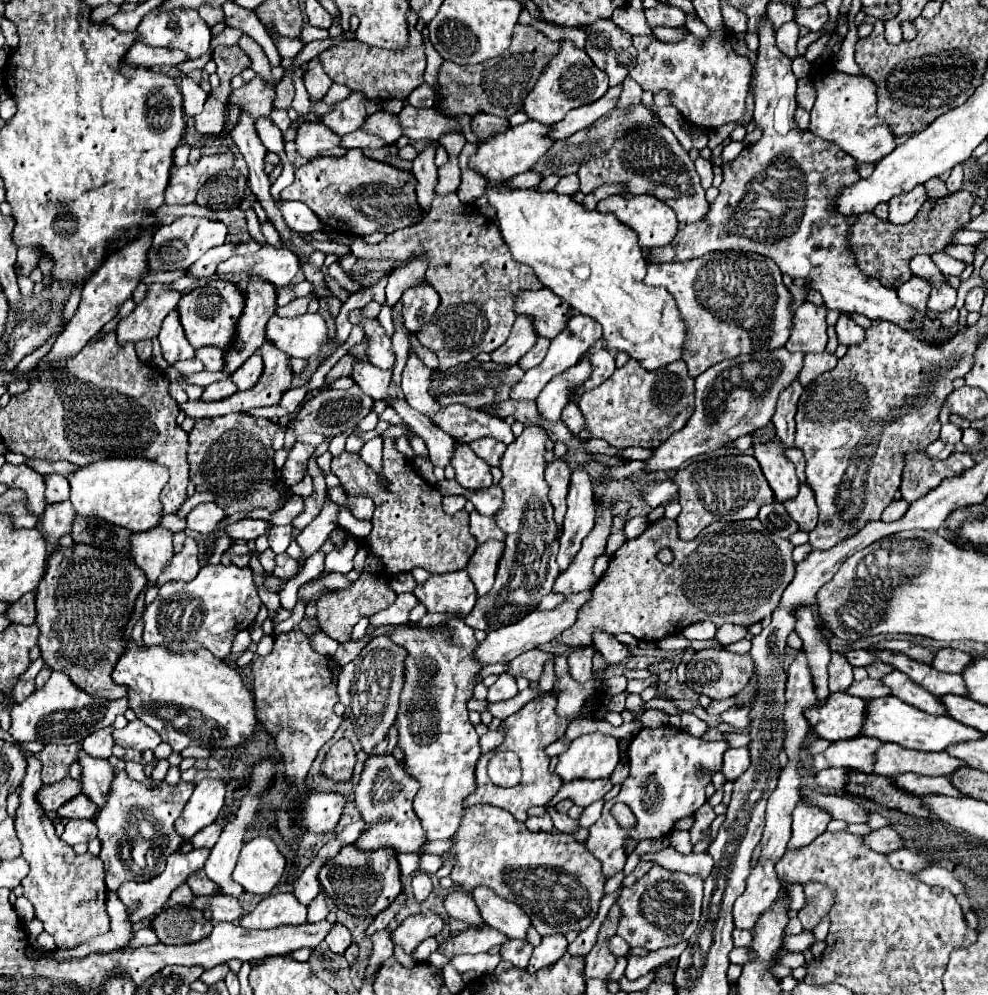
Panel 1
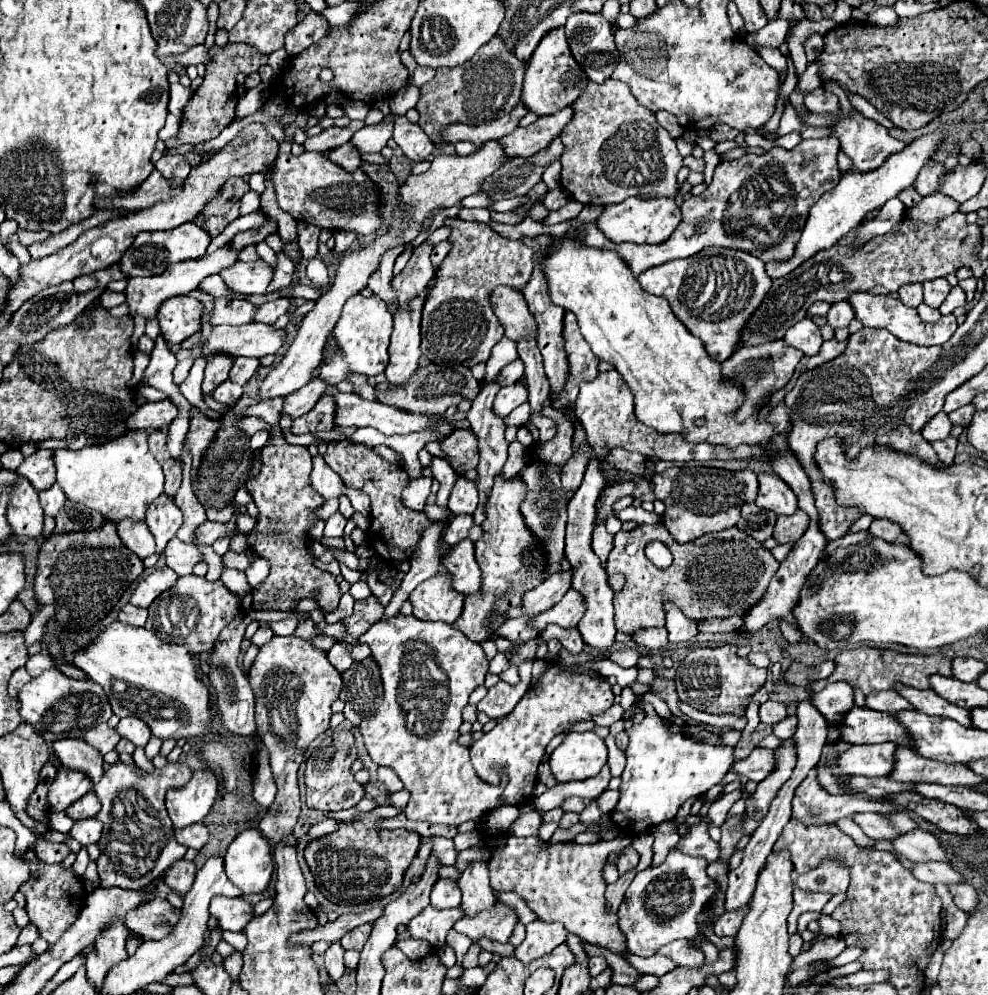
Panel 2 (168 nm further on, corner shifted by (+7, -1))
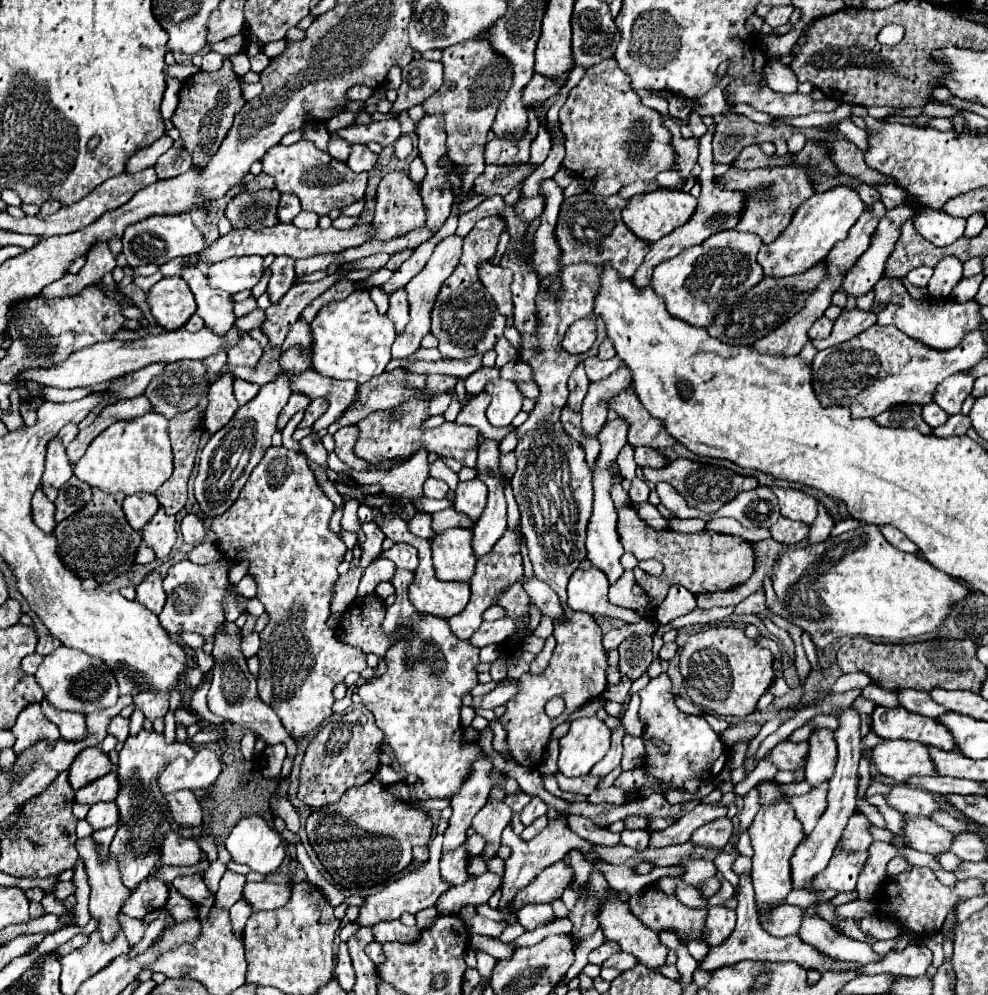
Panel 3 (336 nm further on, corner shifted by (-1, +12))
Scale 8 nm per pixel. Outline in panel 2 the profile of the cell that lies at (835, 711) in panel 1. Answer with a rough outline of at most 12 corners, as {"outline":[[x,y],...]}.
{"outline":[[854,706],[838,724],[848,744],[910,746],[892,714]]}

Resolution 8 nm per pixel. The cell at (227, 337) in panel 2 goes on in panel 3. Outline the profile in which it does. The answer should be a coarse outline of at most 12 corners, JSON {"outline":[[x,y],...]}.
{"outline":[[208,329],[104,341],[18,381],[86,387],[154,361],[204,359],[238,343]]}

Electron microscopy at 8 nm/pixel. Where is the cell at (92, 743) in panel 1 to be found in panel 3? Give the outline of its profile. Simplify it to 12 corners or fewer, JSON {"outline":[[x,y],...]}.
{"outline":[[114,717],[108,733],[118,741],[130,735],[130,719]]}

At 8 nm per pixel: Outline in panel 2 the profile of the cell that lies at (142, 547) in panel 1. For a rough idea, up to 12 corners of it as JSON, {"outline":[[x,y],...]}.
{"outline":[[120,520],[118,536],[138,558],[156,552],[146,522]]}

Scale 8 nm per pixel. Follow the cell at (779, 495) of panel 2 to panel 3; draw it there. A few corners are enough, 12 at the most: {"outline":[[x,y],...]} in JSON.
{"outline":[[774,487],[782,517],[808,527],[818,515],[810,495]]}

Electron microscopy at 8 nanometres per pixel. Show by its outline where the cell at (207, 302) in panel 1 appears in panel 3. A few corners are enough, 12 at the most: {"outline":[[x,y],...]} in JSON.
{"outline":[[182,277],[160,279],[146,293],[150,315],[166,331],[196,311]]}

